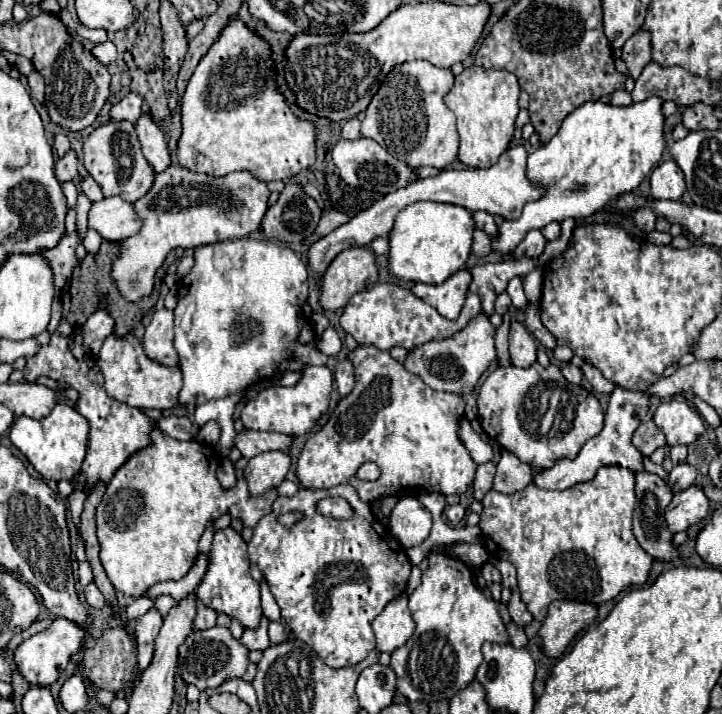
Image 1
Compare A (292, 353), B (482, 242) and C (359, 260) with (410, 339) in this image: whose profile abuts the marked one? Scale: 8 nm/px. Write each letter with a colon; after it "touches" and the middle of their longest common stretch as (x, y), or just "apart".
A: apart
B: apart
C: touches (357, 292)

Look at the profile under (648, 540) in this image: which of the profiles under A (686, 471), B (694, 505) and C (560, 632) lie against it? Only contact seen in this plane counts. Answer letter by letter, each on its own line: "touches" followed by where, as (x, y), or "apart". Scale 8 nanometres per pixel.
A: touches (669, 487)
B: touches (664, 516)
C: apart

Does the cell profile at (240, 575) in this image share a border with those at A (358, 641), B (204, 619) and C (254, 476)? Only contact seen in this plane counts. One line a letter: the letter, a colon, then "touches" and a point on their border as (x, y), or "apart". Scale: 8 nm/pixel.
A: touches (247, 553)
B: touches (208, 606)
C: apart

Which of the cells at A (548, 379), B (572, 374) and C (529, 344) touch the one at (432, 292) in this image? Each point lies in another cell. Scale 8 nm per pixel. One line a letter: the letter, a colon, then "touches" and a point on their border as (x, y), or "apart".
A: apart
B: apart
C: apart

